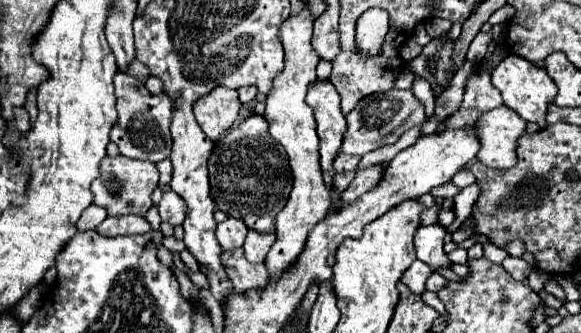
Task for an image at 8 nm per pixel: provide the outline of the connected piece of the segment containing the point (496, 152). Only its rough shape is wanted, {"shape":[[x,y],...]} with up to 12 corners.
{"shape":[[501,105],[477,119],[491,169],[517,163],[527,121]]}

